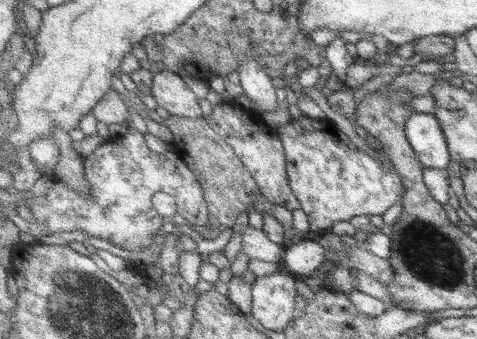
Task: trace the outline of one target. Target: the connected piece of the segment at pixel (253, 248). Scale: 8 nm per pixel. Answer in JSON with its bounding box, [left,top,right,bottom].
[241,226,287,263]

